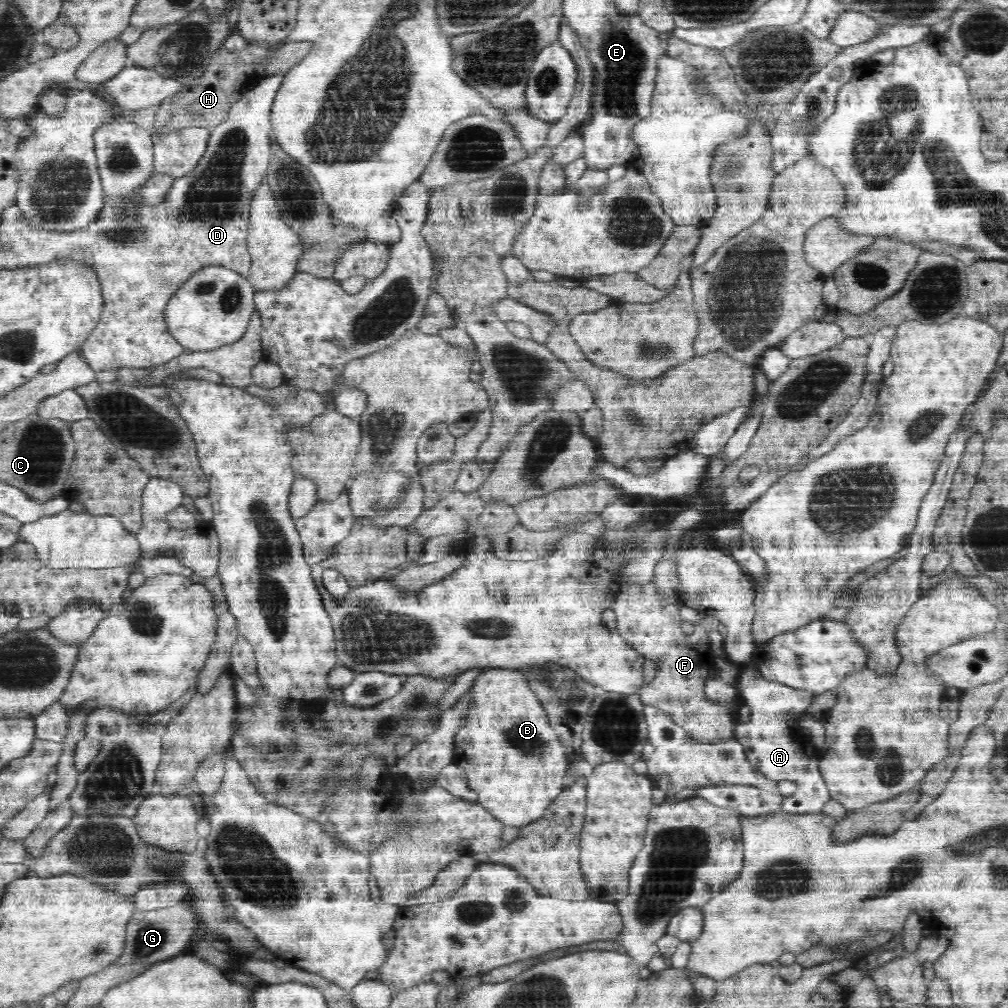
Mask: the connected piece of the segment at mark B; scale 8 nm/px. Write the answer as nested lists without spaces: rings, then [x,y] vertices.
[[[484,669],[477,674],[468,694],[469,706],[462,712],[461,726],[454,736],[454,762],[466,770],[470,788],[478,794],[478,802],[506,826],[527,825],[543,818],[544,812],[563,791],[562,778],[569,766],[566,752],[548,725],[544,709],[528,689],[523,674],[514,670]]]

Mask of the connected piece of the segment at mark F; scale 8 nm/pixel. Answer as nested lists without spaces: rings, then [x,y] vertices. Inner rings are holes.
[[[622,594],[618,596],[613,604],[613,611],[617,614],[616,632],[642,657],[644,660],[655,662],[657,672],[655,680],[648,686],[644,686],[638,694],[644,705],[653,705],[661,708],[672,720],[680,725],[683,730],[700,743],[720,742],[734,737],[737,723],[730,719],[726,709],[711,704],[707,700],[704,686],[711,678],[717,677],[717,667],[714,663],[716,657],[712,651],[710,638],[712,632],[717,630],[717,622],[711,618],[703,618],[696,624],[693,632],[678,632],[672,628],[672,616],[664,614],[648,614],[636,618],[636,628],[628,628],[630,620],[626,622],[626,608],[622,608]]]

